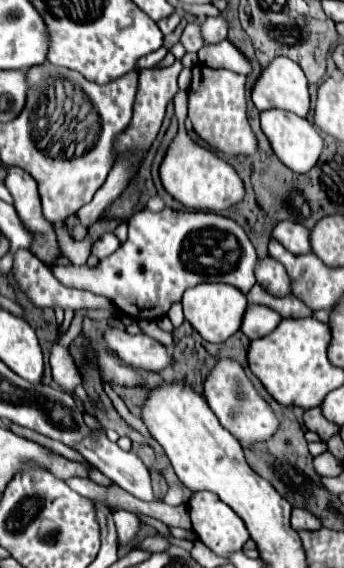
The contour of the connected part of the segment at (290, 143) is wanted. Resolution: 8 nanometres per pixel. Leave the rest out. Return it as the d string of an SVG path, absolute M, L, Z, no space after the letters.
M266 110L260 114L260 124L272 144L272 150L290 170L304 174L304 172L310 172L318 164L322 148L324 148L324 140L320 132L314 128L314 124L310 124L306 118L300 118L286 110Z

